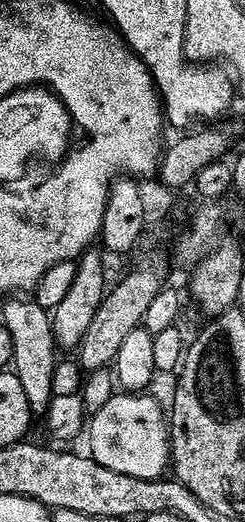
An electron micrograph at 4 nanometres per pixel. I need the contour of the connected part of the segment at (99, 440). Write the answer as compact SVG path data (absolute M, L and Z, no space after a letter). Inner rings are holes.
M118 391L100 407L88 421L88 437L90 433L89 456L96 463L108 467L112 471L120 471L120 475L132 475L136 479L156 481L167 472L170 460L170 431L168 417L158 406L154 397L146 397L142 391Z

